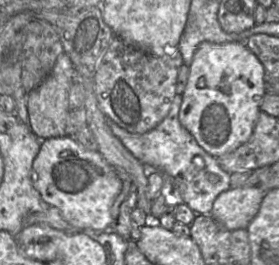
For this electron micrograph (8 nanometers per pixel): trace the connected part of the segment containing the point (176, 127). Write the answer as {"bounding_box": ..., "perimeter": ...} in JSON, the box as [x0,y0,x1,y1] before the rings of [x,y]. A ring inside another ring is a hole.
{"bounding_box":[109,93,231,215],"perimeter":[[[176,93],[167,116],[155,128],[144,134],[131,133],[112,120],[109,120],[109,126],[112,133],[135,158],[149,169],[160,171],[167,177],[167,192],[170,195],[187,204],[197,215],[211,214],[217,196],[231,188],[231,174],[224,171],[217,162],[217,158],[200,147],[191,133],[180,123],[179,111],[182,100],[183,93]],[[195,156],[203,159],[203,168],[193,164],[192,160]]]}

